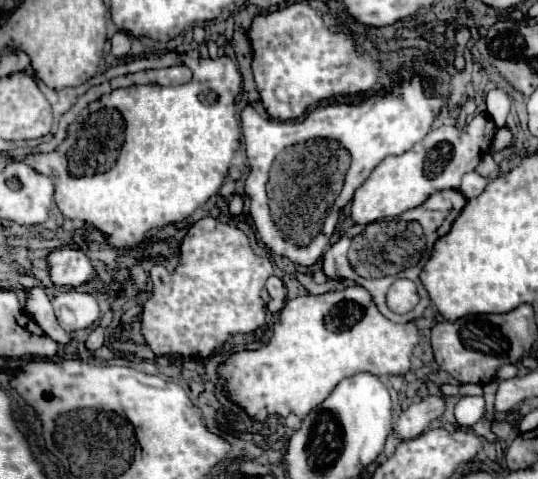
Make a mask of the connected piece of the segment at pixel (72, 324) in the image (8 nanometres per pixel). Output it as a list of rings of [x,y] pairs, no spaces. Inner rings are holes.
[[[78,290],[60,292],[52,300],[52,304],[56,310],[58,324],[68,332],[90,328],[100,318],[96,296],[90,296]]]

